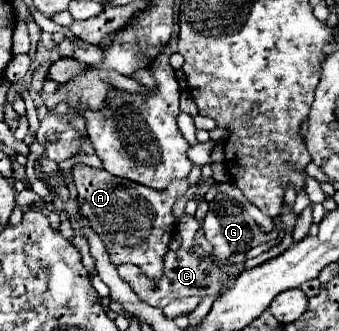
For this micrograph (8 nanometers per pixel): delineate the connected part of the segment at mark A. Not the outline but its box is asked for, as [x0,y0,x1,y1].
[73,165,189,279]

